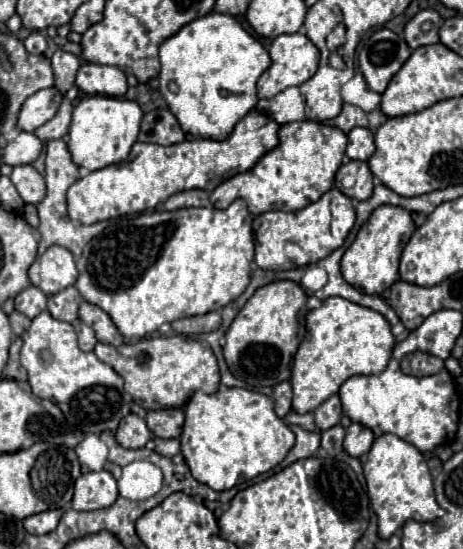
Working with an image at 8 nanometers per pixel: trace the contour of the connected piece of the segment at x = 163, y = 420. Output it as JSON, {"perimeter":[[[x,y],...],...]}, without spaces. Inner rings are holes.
{"perimeter":[[[159,409],[159,411],[149,411],[145,421],[155,437],[175,439],[181,435],[185,415],[183,409]]]}

